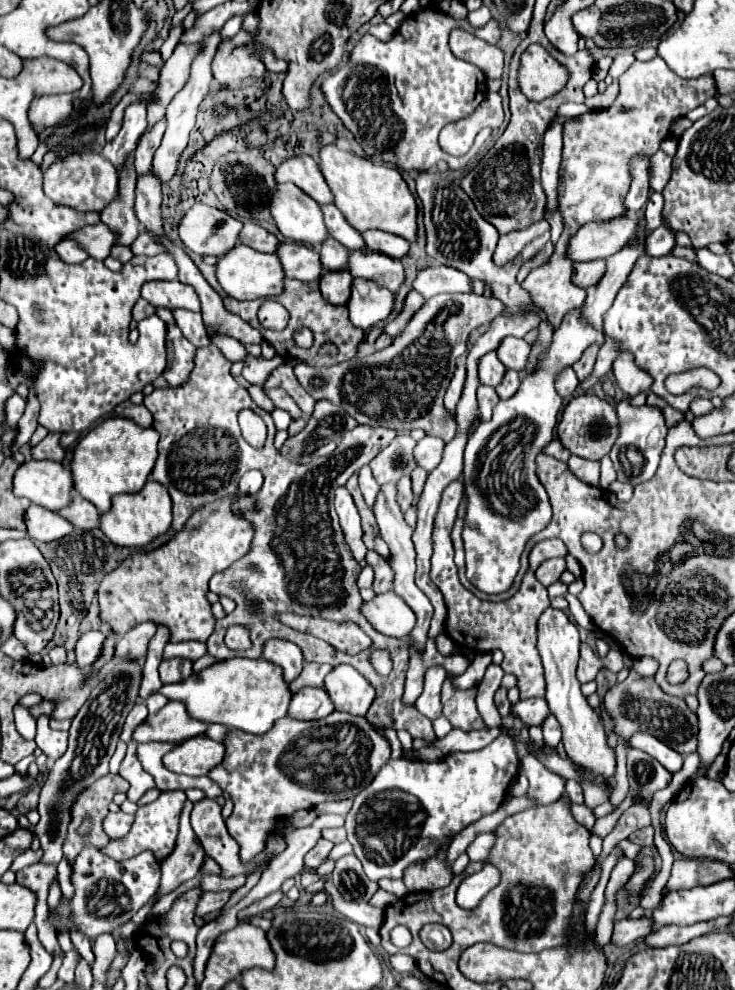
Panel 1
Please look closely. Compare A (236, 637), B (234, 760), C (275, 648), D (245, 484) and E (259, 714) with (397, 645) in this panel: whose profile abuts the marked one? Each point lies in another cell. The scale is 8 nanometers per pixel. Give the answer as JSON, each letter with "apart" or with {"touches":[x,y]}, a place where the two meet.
{"A":{"touches":[249,638]},"B":{"touches":[371,723]},"C":{"touches":[287,640]},"D":{"touches":[238,482]},"E":{"touches":[239,656]}}

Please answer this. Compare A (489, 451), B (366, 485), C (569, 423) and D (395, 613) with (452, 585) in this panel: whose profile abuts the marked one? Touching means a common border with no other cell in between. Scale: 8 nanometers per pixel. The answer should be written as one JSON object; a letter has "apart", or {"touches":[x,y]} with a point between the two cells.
{"A":{"touches":[463,485]},"B":"apart","C":"apart","D":"apart"}

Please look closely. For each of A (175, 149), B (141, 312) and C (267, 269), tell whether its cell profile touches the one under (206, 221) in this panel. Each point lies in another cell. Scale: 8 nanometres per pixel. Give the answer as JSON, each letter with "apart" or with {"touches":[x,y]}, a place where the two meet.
{"A":"apart","B":"apart","C":{"touches":[228,250]}}

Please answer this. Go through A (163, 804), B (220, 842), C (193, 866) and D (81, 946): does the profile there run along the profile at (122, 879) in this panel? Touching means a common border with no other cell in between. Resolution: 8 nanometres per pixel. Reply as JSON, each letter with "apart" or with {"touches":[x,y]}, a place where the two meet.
{"A":{"touches":[131,857]},"B":"apart","C":{"touches":[159,880]},"D":{"touches":[82,935]}}

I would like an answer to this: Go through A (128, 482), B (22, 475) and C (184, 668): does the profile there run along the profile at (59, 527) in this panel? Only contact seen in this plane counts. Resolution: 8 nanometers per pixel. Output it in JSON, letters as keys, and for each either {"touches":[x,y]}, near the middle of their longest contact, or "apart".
{"A":"apart","B":{"touches":[44,507]},"C":"apart"}

